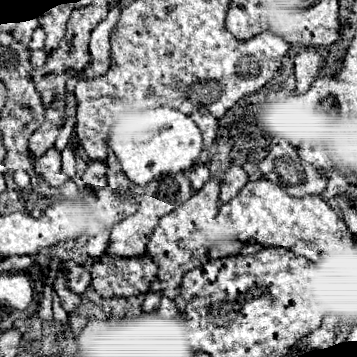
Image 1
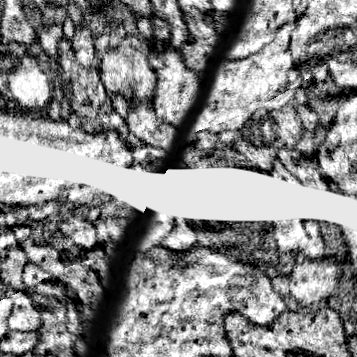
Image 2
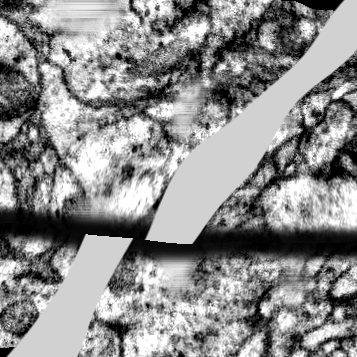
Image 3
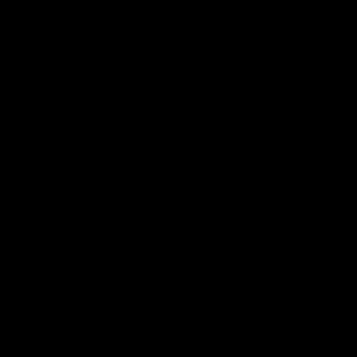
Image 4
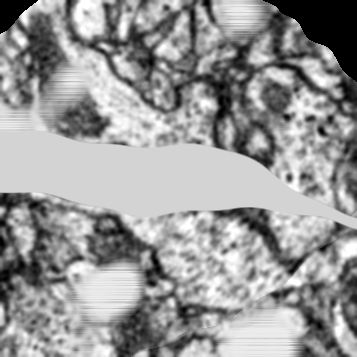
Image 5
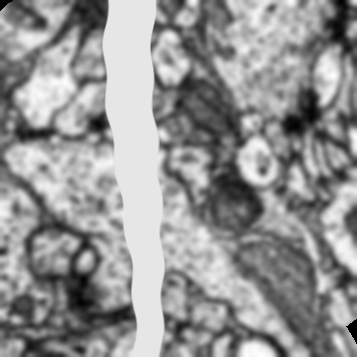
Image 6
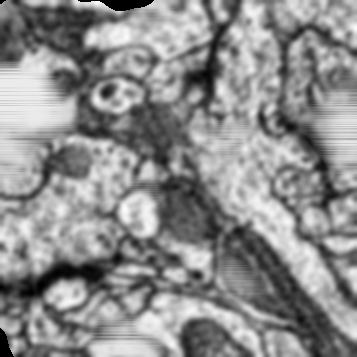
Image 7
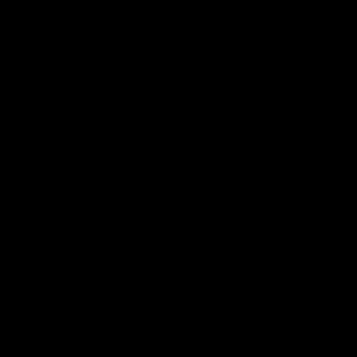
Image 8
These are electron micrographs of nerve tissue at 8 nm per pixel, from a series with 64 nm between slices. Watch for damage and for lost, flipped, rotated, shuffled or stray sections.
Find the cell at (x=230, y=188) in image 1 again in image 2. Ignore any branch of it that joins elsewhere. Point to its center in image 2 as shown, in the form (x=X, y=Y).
(x=207, y=141)

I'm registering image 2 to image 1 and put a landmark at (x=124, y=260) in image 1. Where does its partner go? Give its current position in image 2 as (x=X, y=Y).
(x=136, y=103)

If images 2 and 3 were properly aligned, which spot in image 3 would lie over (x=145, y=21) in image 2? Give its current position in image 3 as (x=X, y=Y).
(x=230, y=74)

